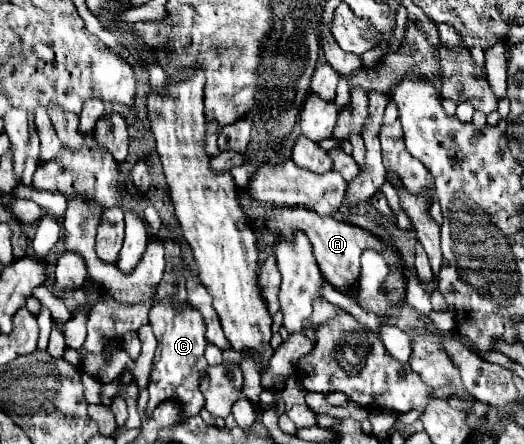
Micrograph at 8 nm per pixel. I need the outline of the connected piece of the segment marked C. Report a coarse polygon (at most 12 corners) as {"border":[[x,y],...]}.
{"border":[[155,301],[159,341],[145,413],[163,401],[181,417],[203,405],[205,323],[189,305]]}

